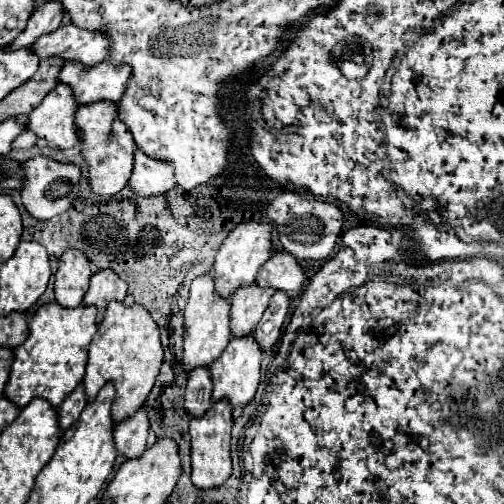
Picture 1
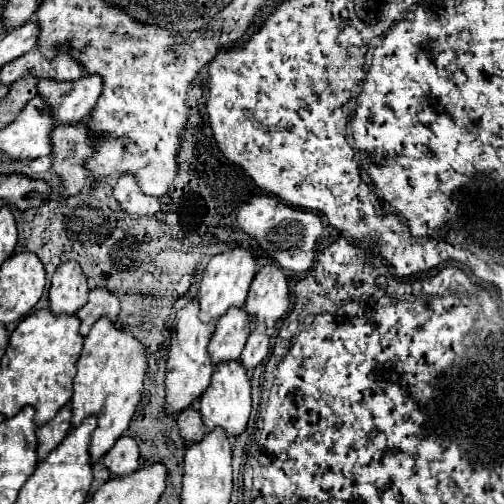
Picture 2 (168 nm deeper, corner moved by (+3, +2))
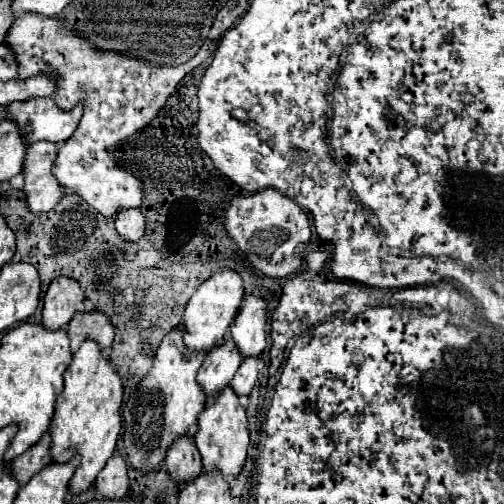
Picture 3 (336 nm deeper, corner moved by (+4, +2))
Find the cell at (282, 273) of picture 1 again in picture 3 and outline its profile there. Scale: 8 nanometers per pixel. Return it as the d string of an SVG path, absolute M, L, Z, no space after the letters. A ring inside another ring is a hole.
M260 296L244 298L228 332L242 358L260 356L266 348L266 300Z

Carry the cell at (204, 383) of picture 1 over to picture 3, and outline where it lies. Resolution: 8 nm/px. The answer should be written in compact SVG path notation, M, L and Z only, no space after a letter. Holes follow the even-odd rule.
M192 436L178 438L168 450L164 466L166 466L166 472L172 474L176 486L180 488L186 486L188 480L198 478L202 472L202 462L200 462L200 454L196 450L194 438Z

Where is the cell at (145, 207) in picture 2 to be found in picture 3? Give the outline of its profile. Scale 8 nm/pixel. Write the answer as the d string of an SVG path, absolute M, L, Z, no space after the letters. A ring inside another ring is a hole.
M130 208L124 212L118 212L116 216L116 230L118 234L126 240L126 242L136 242L144 236L144 228L146 228L146 218L142 216L142 212L138 208Z

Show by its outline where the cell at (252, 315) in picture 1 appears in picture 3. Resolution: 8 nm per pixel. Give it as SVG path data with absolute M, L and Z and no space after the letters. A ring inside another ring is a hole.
M230 340L206 354L196 380L200 382L204 394L210 400L214 400L226 386L230 386L230 380L234 378L240 362L242 362L242 356L240 352L236 352Z

